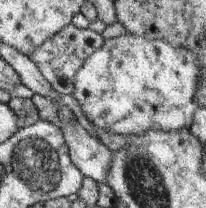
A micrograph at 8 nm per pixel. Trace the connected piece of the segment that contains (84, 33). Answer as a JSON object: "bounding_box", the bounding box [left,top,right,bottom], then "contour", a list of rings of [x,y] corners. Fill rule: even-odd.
{"bounding_box":[29,23,103,96],"contour":[[[72,23],[60,29],[44,44],[41,44],[29,57],[40,69],[42,76],[50,83],[58,96],[73,94],[75,76],[84,61],[103,45],[103,36],[88,29],[78,29]]]}

